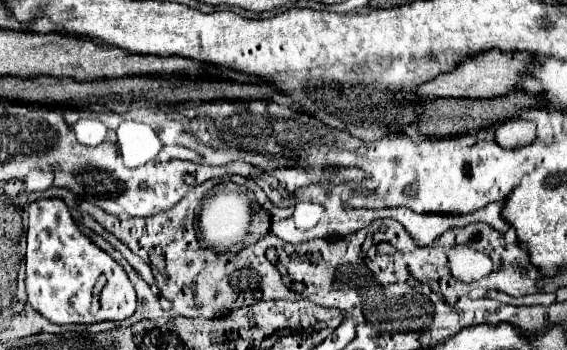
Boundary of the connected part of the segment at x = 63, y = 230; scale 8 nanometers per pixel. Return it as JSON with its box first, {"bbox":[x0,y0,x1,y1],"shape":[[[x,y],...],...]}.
{"bbox":[26,199,136,325],"shape":[[[38,199],[28,205],[28,211],[26,293],[30,305],[58,325],[128,319],[136,311],[134,285],[126,271],[76,227],[66,203]]]}

